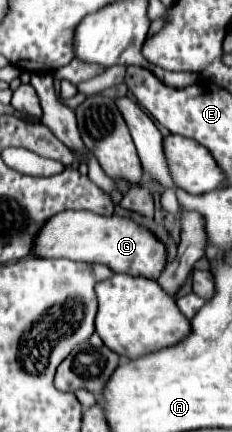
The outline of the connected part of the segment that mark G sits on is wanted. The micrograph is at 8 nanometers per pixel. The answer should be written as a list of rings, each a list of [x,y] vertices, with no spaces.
[[[66,210],[52,216],[50,224],[38,234],[38,244],[34,252],[42,258],[66,256],[70,260],[82,260],[90,264],[106,264],[112,272],[124,272],[130,276],[144,276],[158,280],[166,268],[168,254],[164,242],[142,224],[136,224],[128,216],[100,216],[88,210]]]

